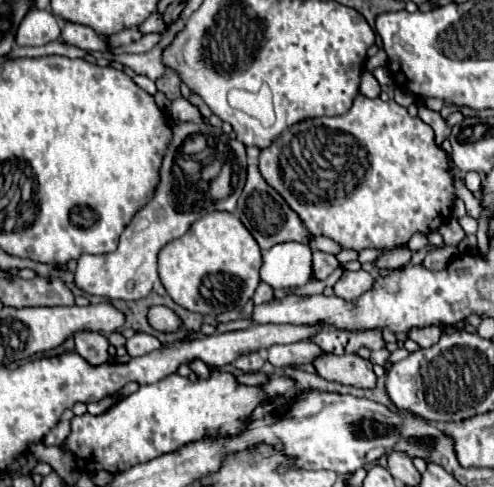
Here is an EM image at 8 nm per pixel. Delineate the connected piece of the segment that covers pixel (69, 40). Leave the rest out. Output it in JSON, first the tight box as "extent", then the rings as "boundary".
{"extent":[62,22,110,52],"boundary":[[[68,22],[62,28],[62,40],[66,44],[74,44],[74,46],[78,46],[82,50],[88,50],[88,52],[96,52],[96,50],[108,52],[110,50],[110,44],[106,42],[106,36],[96,34],[90,26],[84,26],[84,24]]]}

